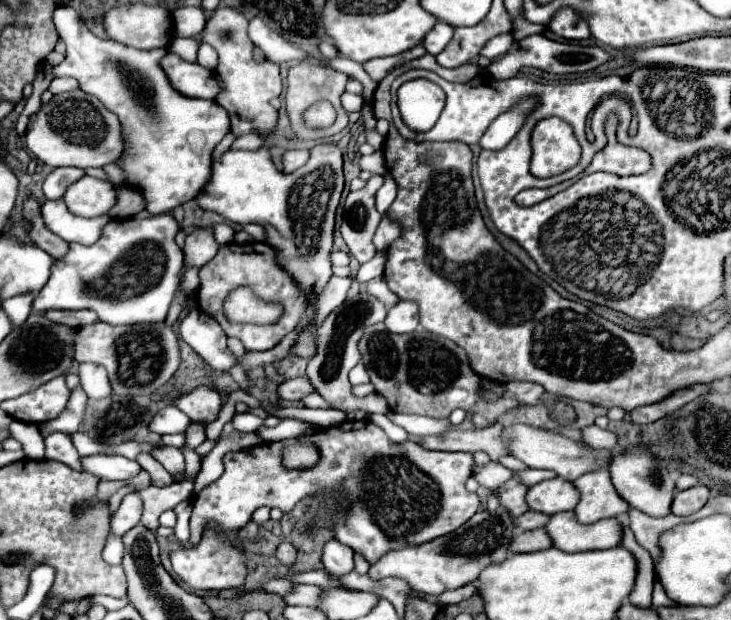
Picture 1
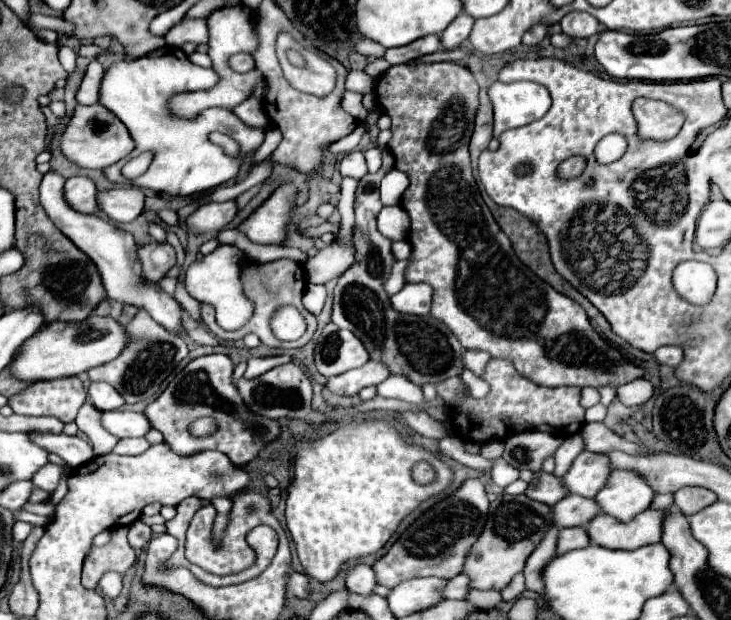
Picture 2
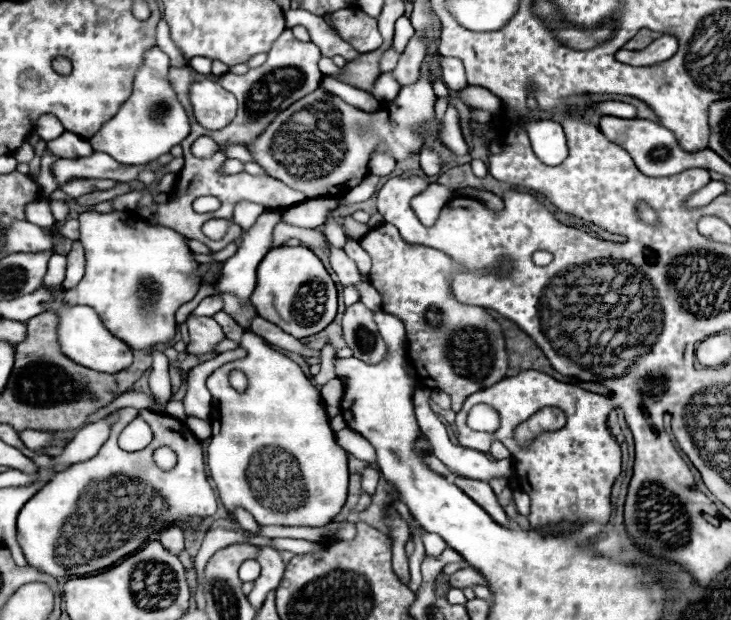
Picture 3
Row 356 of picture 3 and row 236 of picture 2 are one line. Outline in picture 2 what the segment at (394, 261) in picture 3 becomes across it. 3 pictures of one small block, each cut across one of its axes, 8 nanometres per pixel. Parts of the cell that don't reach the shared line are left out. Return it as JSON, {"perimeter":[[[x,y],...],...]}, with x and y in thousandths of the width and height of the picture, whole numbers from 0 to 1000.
{"perimeter":[[[561,100],[536,106],[514,132],[514,155],[517,168],[528,184],[534,177],[536,190],[536,223],[528,239],[542,255],[542,271],[555,277],[561,287],[561,300],[550,316],[550,332],[564,355],[564,374],[558,384],[564,390],[564,423],[555,435],[555,452],[585,455],[594,465],[588,506],[605,516],[635,561],[662,565],[676,577],[695,577],[714,606],[741,623],[845,626],[876,610],[881,597],[859,584],[845,565],[821,545],[821,539],[813,535],[799,497],[791,487],[761,471],[709,419],[695,381],[684,371],[654,313],[640,248],[640,229],[648,213],[648,187],[654,177],[654,135],[643,113],[624,100]]]}

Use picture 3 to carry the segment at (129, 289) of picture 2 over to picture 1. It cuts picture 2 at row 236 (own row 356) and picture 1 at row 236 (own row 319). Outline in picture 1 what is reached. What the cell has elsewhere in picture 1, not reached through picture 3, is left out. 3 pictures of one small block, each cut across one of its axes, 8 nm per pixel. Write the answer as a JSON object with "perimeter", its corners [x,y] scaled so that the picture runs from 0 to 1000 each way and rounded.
{"perimeter":[[[63,323],[57,332],[57,352],[68,374],[82,381],[90,390],[107,390],[107,394],[129,394],[137,377],[140,365],[150,355],[148,348],[134,352],[112,352],[98,345],[85,323]]]}

